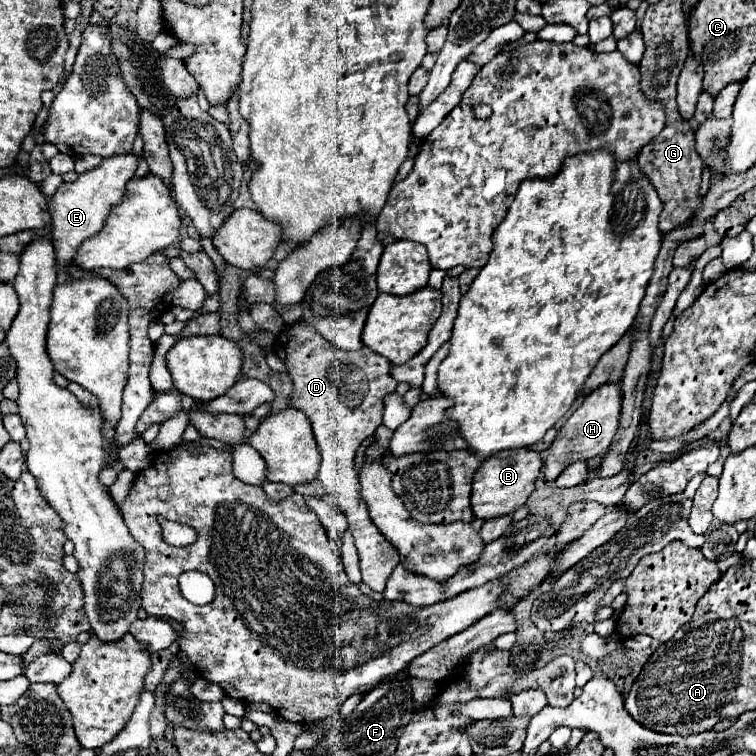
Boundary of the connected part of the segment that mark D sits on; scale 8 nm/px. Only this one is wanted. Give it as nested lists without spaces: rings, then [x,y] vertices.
[[[297,321],[293,325],[287,325],[275,339],[275,345],[273,345],[273,351],[277,357],[281,357],[281,361],[285,363],[287,367],[287,373],[291,375],[293,379],[293,393],[291,393],[291,401],[293,401],[293,407],[297,407],[299,411],[303,411],[309,421],[311,421],[311,427],[313,427],[313,435],[317,439],[317,447],[319,447],[319,453],[321,453],[321,469],[319,469],[319,475],[317,479],[325,485],[327,489],[327,495],[331,499],[333,505],[341,507],[345,517],[347,517],[347,523],[349,523],[349,529],[353,533],[353,539],[355,539],[355,547],[359,551],[359,563],[361,563],[361,573],[363,573],[363,583],[367,587],[371,587],[373,591],[377,593],[383,593],[385,589],[385,583],[387,583],[387,577],[391,575],[391,569],[397,567],[399,563],[399,551],[383,537],[383,533],[379,533],[379,529],[375,527],[375,523],[371,521],[369,513],[367,513],[367,505],[363,503],[363,497],[359,495],[359,481],[357,481],[357,473],[355,473],[355,453],[359,449],[359,445],[363,443],[365,437],[373,435],[375,429],[381,425],[381,417],[383,417],[383,405],[385,405],[385,397],[395,393],[395,379],[391,377],[391,363],[379,355],[379,353],[373,353],[371,349],[361,349],[361,351],[341,351],[341,349],[333,349],[333,345],[327,345],[327,341],[311,327],[311,325],[305,325],[303,321]]]

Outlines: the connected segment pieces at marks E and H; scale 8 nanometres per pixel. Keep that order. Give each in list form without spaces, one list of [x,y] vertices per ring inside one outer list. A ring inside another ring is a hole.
[[[131,153],[107,157],[107,159],[103,159],[103,163],[97,169],[81,173],[77,181],[59,185],[57,193],[49,201],[51,239],[53,239],[59,269],[65,269],[67,265],[71,265],[79,245],[85,239],[99,233],[99,229],[103,227],[111,209],[121,203],[123,193],[125,193],[125,185],[135,175],[135,169],[137,169],[137,157]]]
[[[605,383],[591,391],[585,401],[571,413],[567,423],[561,427],[559,435],[547,449],[547,459],[543,465],[543,481],[551,485],[565,467],[575,461],[587,461],[595,455],[603,455],[611,445],[617,425],[619,425],[619,411],[621,411],[621,387],[617,383]]]

